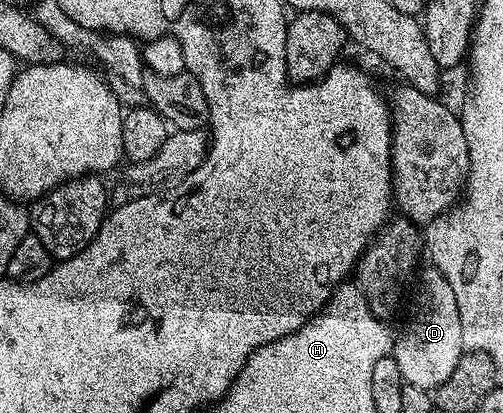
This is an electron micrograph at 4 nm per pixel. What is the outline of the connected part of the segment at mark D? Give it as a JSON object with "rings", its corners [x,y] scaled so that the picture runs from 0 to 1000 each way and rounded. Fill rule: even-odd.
{"rings":[[[851,642],[833,659],[835,685],[811,772],[779,835],[805,930],[865,944],[879,932],[924,855],[907,714],[875,654]]]}

